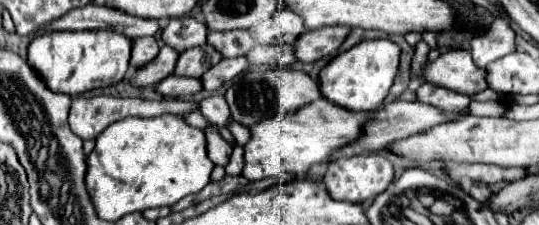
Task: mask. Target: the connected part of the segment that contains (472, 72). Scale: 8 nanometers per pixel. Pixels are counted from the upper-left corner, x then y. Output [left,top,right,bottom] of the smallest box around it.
[425,49,487,95]

